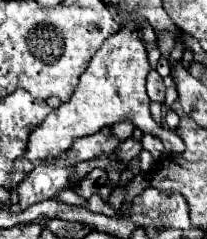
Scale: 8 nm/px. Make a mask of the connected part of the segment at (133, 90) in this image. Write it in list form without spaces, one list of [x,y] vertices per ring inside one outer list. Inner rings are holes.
[[[127,22],[121,26],[119,32],[109,36],[105,44],[95,52],[89,68],[79,80],[77,90],[73,92],[69,102],[63,102],[53,114],[49,114],[39,128],[35,128],[29,136],[29,146],[25,156],[19,162],[37,162],[45,160],[47,156],[61,156],[61,152],[69,150],[73,140],[99,132],[103,126],[113,126],[117,122],[133,122],[139,130],[151,132],[161,138],[167,154],[181,154],[185,152],[185,142],[179,138],[177,132],[161,128],[149,114],[149,96],[145,92],[147,74],[151,70],[147,60],[147,50],[137,32],[137,22]]]

